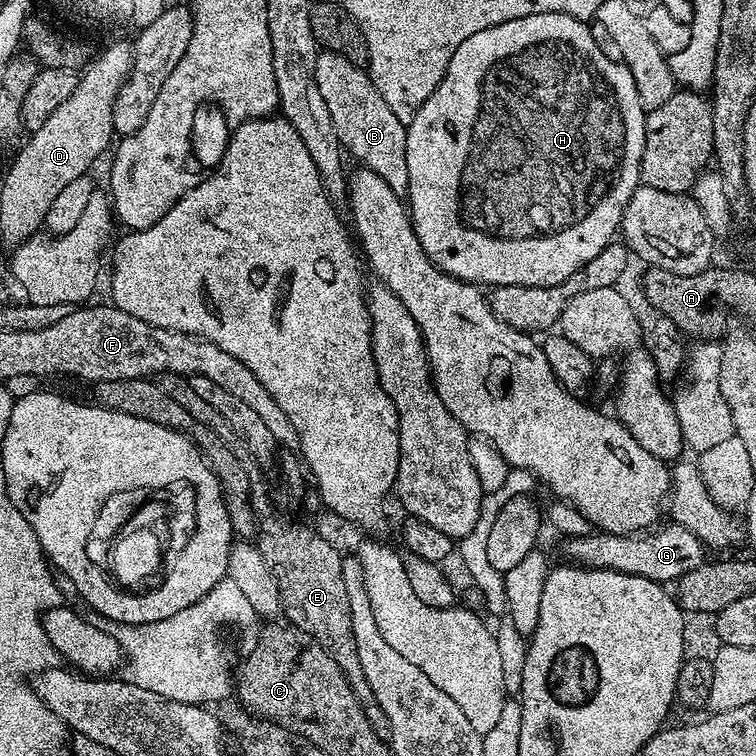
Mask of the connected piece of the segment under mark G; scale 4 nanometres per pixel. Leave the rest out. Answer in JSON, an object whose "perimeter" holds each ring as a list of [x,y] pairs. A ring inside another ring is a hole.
{"perimeter":[[[673,522],[666,524],[665,528],[656,526],[643,534],[610,534],[599,530],[579,534],[563,541],[564,552],[569,556],[565,557],[581,568],[605,568],[661,582],[675,582],[682,574],[690,574],[690,570],[698,570],[698,566],[706,563],[706,545],[684,526]]]}

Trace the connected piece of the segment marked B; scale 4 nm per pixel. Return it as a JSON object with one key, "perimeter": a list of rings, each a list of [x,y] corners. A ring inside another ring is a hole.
{"perimeter":[[[321,51],[314,62],[314,82],[318,82],[318,91],[322,94],[322,99],[326,101],[326,107],[330,110],[330,118],[334,122],[334,130],[338,130],[340,147],[344,149],[349,157],[352,156],[357,161],[357,165],[374,170],[378,178],[404,198],[408,195],[408,177],[406,171],[406,134],[408,133],[406,125],[386,106],[386,101],[382,99],[382,94],[374,86],[371,75],[361,65],[350,62],[350,58],[342,58],[342,54]]]}

